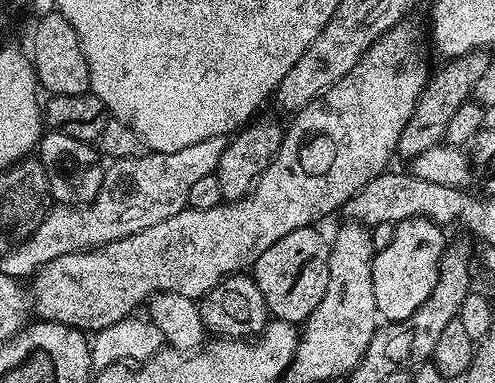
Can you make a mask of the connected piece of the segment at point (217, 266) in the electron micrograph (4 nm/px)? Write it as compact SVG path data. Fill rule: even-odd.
M406 19L383 34L339 83L292 114L293 122L285 129L281 150L249 196L207 207L207 211L187 207L171 215L171 219L163 219L163 223L155 223L155 227L147 227L130 237L51 259L51 263L37 270L31 278L32 312L34 309L42 321L96 331L134 316L138 312L137 304L141 305L155 293L178 292L200 299L225 277L248 270L259 255L263 255L271 243L283 239L283 235L291 235L296 229L308 229L320 217L336 209L338 212L370 179L390 168L389 160L397 153L399 135L403 135L403 127L407 127L407 119L411 119L411 111L415 111L415 103L429 82L431 68L421 50L421 29L411 22Z

